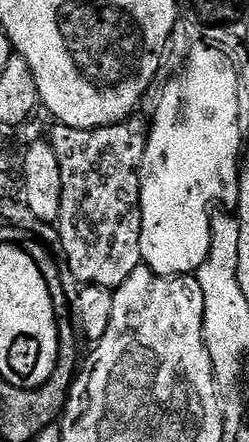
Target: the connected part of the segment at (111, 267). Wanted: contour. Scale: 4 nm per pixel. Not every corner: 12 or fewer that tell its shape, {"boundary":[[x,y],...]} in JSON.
{"boundary":[[150,119],[47,134],[55,223],[77,284],[114,291],[142,265]]}

